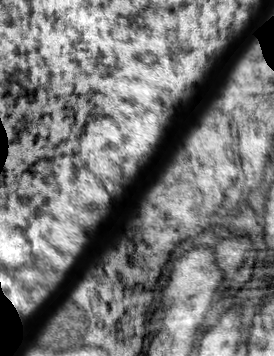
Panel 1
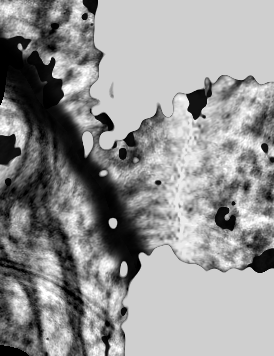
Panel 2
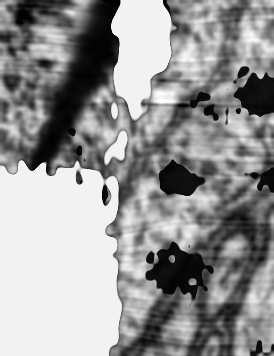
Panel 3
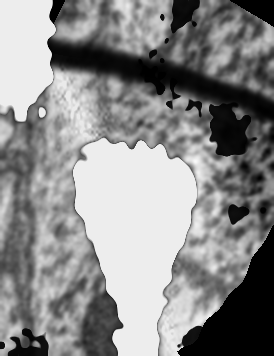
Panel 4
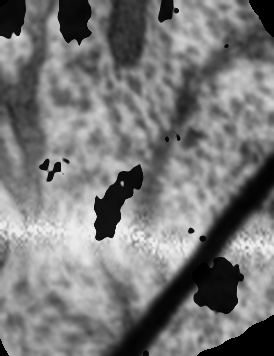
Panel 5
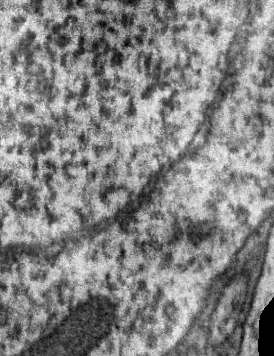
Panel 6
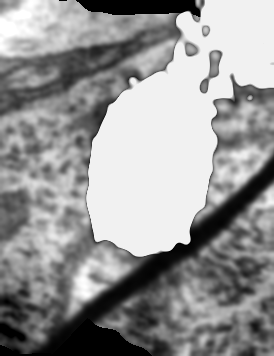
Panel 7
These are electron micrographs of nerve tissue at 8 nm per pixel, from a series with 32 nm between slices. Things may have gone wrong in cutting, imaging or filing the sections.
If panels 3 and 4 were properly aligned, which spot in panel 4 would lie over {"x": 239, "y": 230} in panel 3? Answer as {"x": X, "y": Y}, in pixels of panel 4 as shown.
{"x": 19, "y": 164}

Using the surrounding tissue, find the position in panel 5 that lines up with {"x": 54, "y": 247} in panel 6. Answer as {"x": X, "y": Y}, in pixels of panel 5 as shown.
{"x": 195, "y": 90}

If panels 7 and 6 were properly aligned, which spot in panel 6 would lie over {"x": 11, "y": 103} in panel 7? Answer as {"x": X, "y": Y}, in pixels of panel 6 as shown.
{"x": 194, "y": 333}

